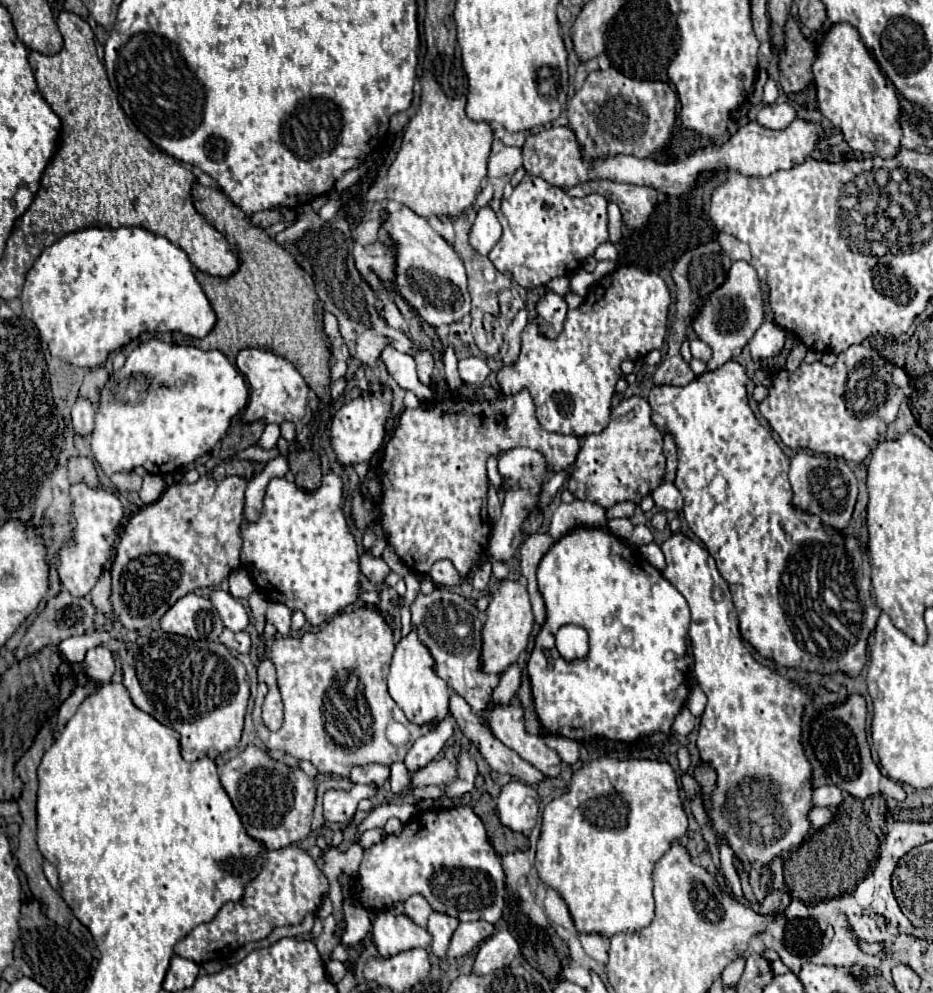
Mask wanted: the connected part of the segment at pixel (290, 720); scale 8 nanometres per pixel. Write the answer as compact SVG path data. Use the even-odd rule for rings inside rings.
M360 608L358 612L342 612L336 614L320 632L306 632L298 638L276 638L268 658L276 666L278 688L284 702L284 724L278 732L270 732L262 724L262 700L268 694L266 684L258 684L258 694L254 700L252 720L256 732L268 750L288 752L296 760L310 760L316 770L324 776L342 776L346 778L354 766L364 766L372 762L394 764L396 760L404 760L406 752L412 748L416 738L430 732L432 726L416 726L410 724L398 704L390 698L386 688L386 674L394 654L394 636L390 626L384 622L378 610ZM392 722L400 722L408 728L410 740L404 746L392 746L386 738L386 728Z

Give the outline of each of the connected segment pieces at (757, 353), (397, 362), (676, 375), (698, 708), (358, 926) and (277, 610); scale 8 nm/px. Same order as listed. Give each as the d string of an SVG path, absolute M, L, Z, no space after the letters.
M764 322L748 342L748 348L752 360L772 358L784 348L784 330L774 322Z
M386 344L382 350L382 362L388 368L388 374L392 374L392 378L398 382L400 388L414 392L420 400L424 398L432 398L432 390L424 384L418 382L416 376L416 362L412 356L408 354L400 354L392 344Z
M668 338L668 354L654 372L654 386L664 386L664 384L686 386L696 378L690 366L684 362L680 346L682 346L680 338Z
M690 686L690 694L688 694L686 708L688 708L694 716L702 716L704 706L706 706L706 694L700 690L700 686Z
M350 898L350 900L344 900L344 918L346 918L346 932L342 934L342 944L346 946L360 944L370 930L368 912L358 900Z
M272 602L266 612L268 622L272 622L282 636L290 634L290 616L292 616L292 612L284 604L278 604L278 602Z

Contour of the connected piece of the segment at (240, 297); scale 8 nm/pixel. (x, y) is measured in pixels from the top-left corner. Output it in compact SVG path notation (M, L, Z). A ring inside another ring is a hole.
M194 184L192 196L196 210L216 230L220 230L220 234L226 236L232 250L238 252L240 258L240 270L230 278L216 278L196 272L196 278L202 284L218 322L206 338L194 343L202 350L224 352L232 358L232 362L244 348L266 348L292 362L322 402L320 414L308 436L308 442L314 442L320 436L320 428L328 424L330 408L334 404L330 396L330 340L322 328L324 310L314 290L314 282L276 240L272 240L262 228L254 226L250 218L220 190Z

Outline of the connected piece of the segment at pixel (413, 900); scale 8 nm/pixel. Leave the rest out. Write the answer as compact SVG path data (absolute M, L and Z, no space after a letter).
M414 894L404 902L404 914L412 916L412 920L419 926L427 926L430 912L432 912L432 908L422 894Z

